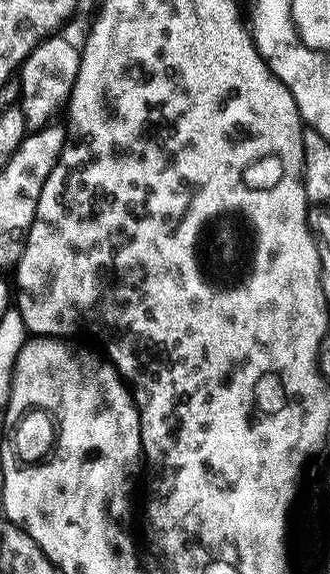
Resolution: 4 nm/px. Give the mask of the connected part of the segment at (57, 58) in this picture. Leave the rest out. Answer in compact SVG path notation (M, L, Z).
M47 36L42 43L22 61L20 75L22 78L22 93L20 108L24 112L24 124L27 131L43 130L45 126L55 121L54 113L70 101L70 93L76 84L78 75L78 59L80 50L66 38Z

